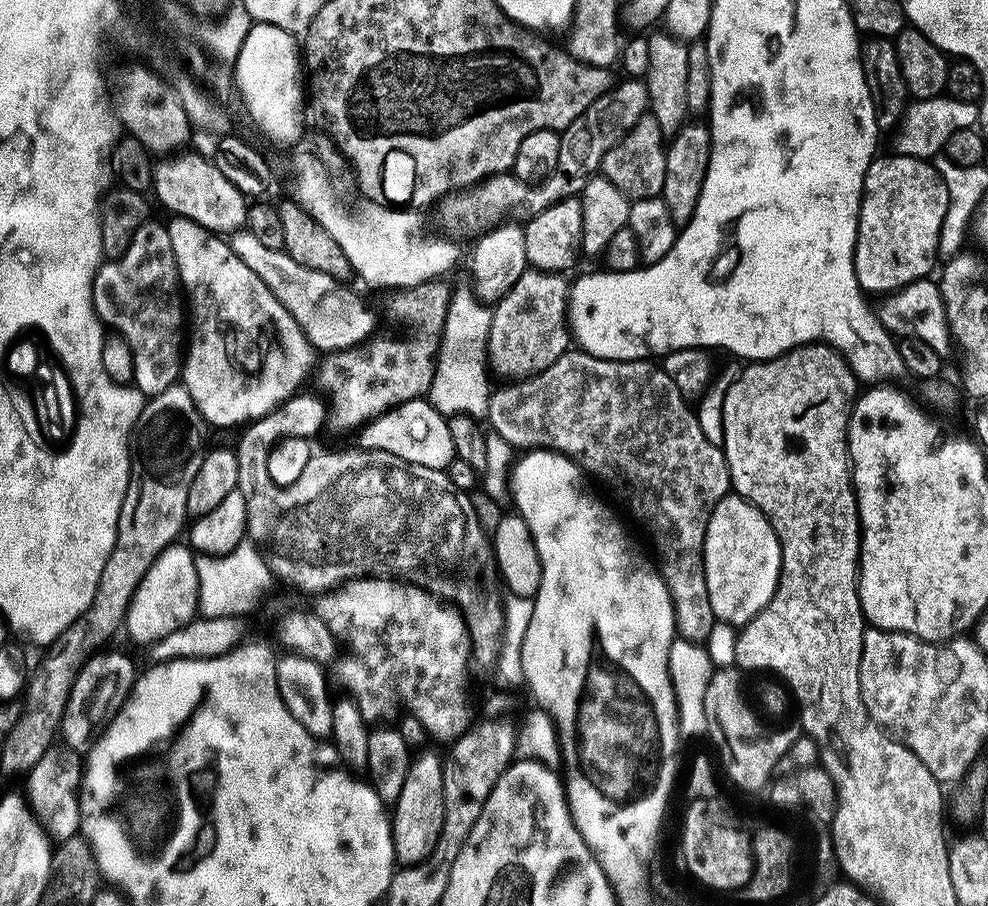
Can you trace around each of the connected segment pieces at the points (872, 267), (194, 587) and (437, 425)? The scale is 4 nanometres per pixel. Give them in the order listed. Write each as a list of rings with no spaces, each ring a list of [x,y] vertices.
[[[889,154],[877,155],[872,161],[872,165],[866,170],[866,178],[864,179],[864,196],[860,199],[860,221],[858,222],[858,230],[856,231],[856,277],[861,288],[865,293],[884,292],[883,294],[892,294],[897,290],[905,288],[906,285],[914,283],[916,280],[923,280],[931,277],[933,274],[932,267],[938,261],[938,238],[942,230],[942,222],[946,218],[946,210],[948,209],[948,191],[946,190],[946,182],[942,182],[942,178],[938,174],[935,163],[928,160],[919,160],[913,156],[898,156]]]
[[[180,542],[172,543],[172,545],[157,558],[154,562],[154,566],[150,566],[150,570],[146,570],[146,574],[134,594],[134,598],[128,604],[126,633],[128,632],[129,638],[136,644],[151,646],[155,644],[156,641],[166,638],[166,634],[170,634],[176,628],[185,628],[189,622],[197,619],[198,605],[200,602],[200,587],[198,586],[198,574],[196,573],[196,556],[191,547],[185,546],[183,543],[181,544],[182,545],[180,545]]]
[[[424,398],[408,400],[405,404],[388,409],[381,416],[367,421],[359,432],[361,449],[397,456],[405,465],[415,466],[420,470],[447,469],[448,463],[456,454],[445,413],[439,412]]]

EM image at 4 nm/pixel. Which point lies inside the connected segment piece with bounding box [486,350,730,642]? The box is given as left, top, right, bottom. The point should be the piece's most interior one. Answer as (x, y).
(625, 421)

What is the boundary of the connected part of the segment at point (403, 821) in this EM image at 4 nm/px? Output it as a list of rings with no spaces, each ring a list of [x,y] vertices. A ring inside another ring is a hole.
[[[424,752],[408,765],[406,783],[398,794],[394,811],[390,816],[392,845],[401,865],[420,864],[436,848],[438,834],[442,834],[444,817],[444,765],[441,757]]]

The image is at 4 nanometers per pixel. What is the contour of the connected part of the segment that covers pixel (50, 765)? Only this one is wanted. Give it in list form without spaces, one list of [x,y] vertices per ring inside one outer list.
[[[53,746],[38,758],[35,766],[26,774],[28,780],[28,792],[26,799],[36,817],[40,821],[45,832],[53,841],[69,840],[70,837],[80,832],[80,798],[78,793],[82,788],[82,756],[77,749],[67,746]]]

